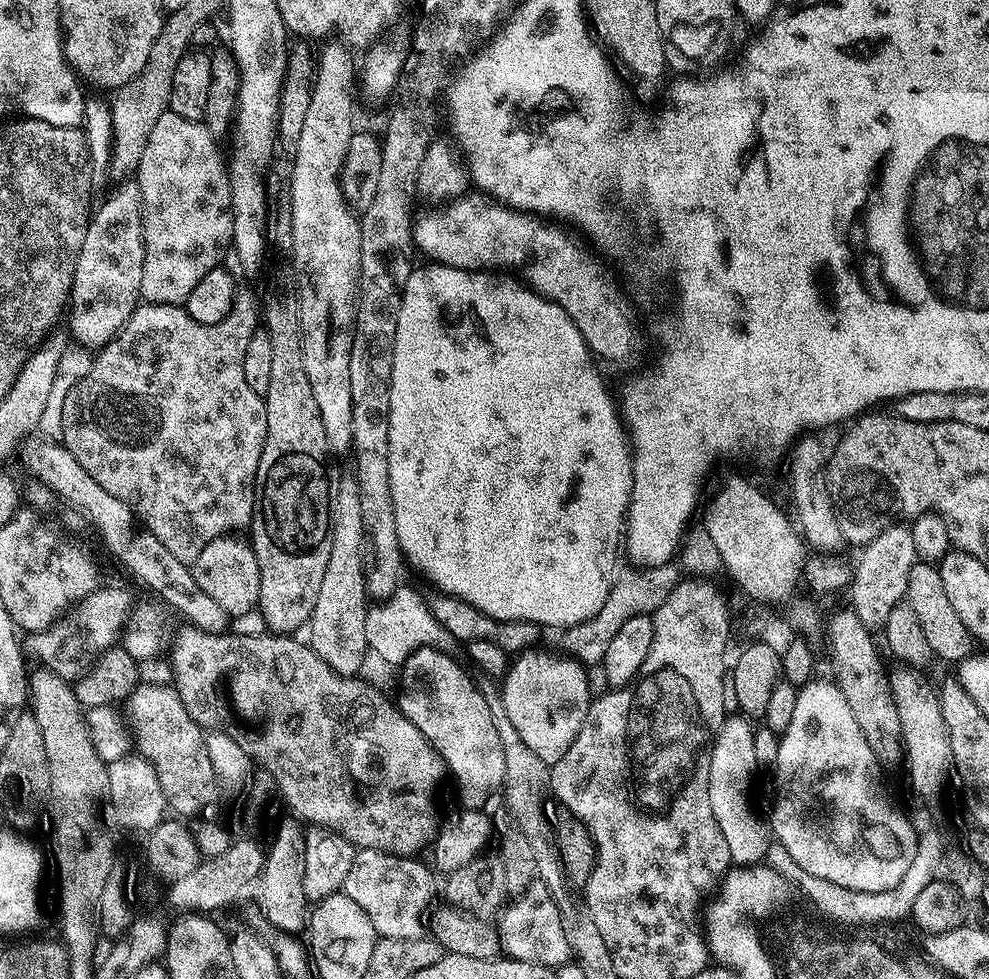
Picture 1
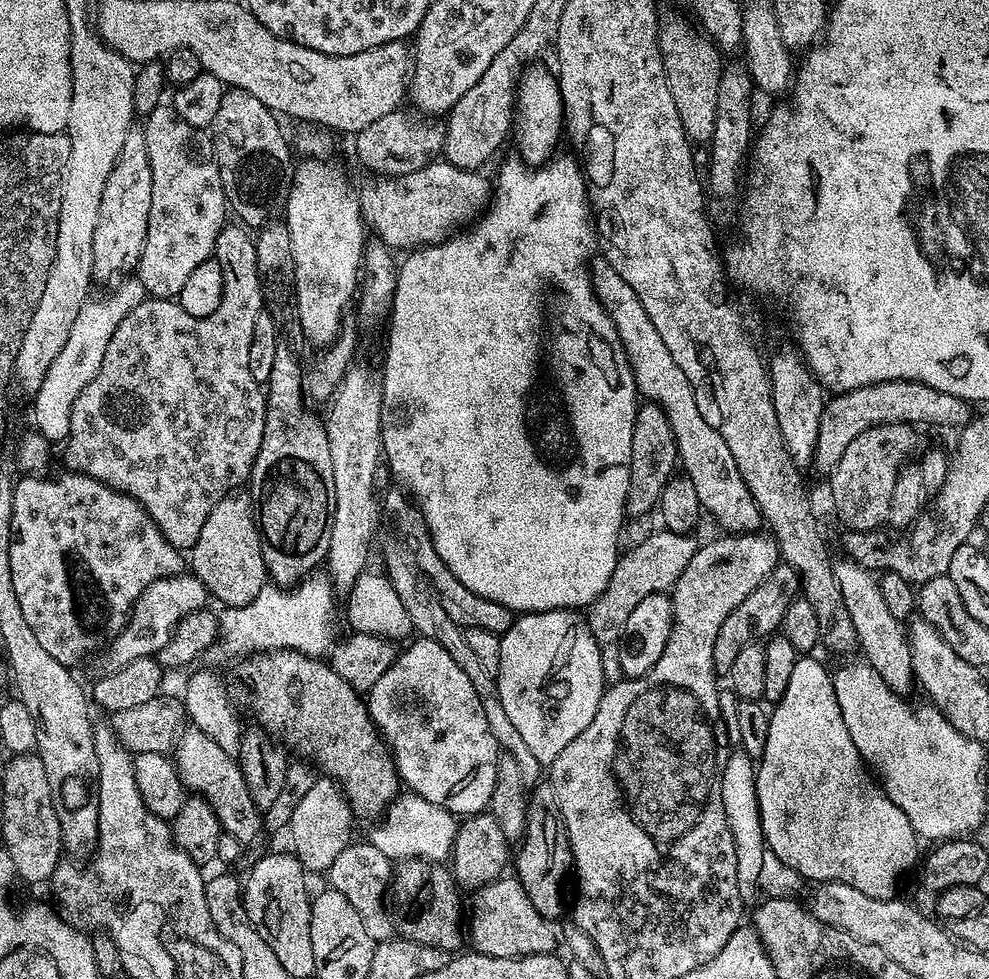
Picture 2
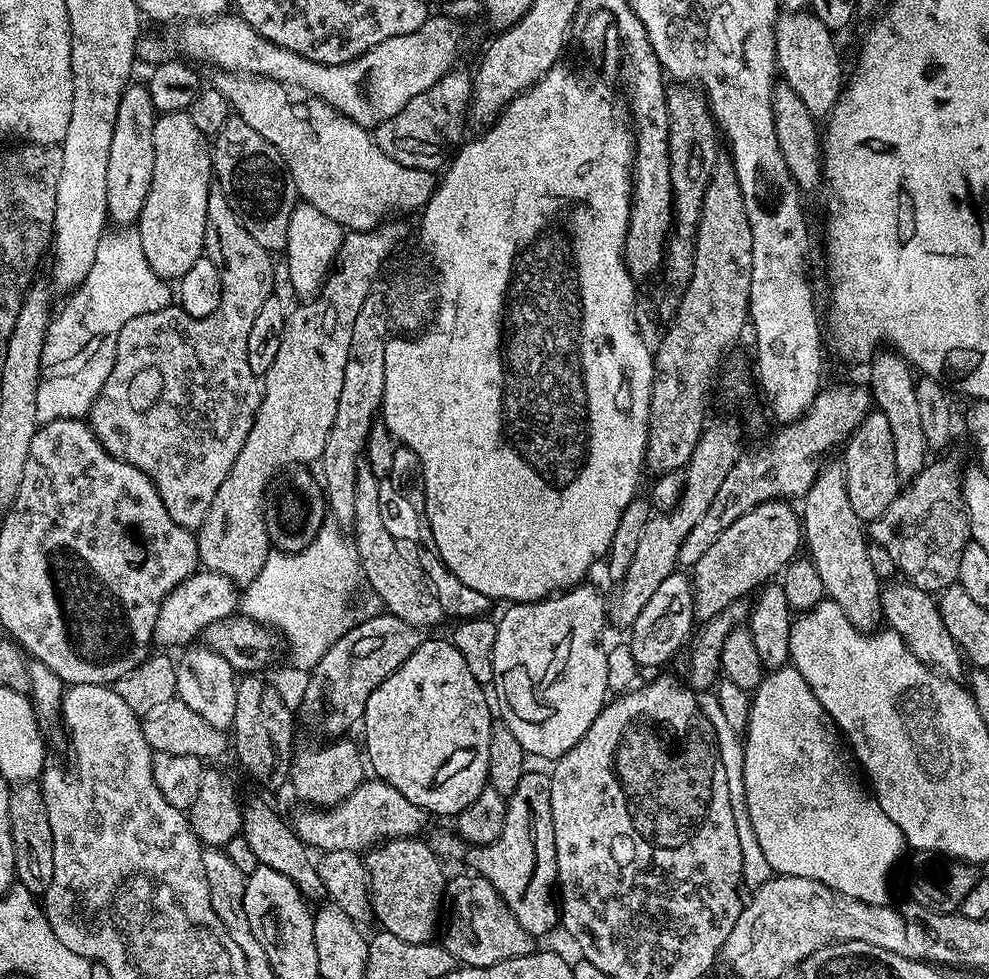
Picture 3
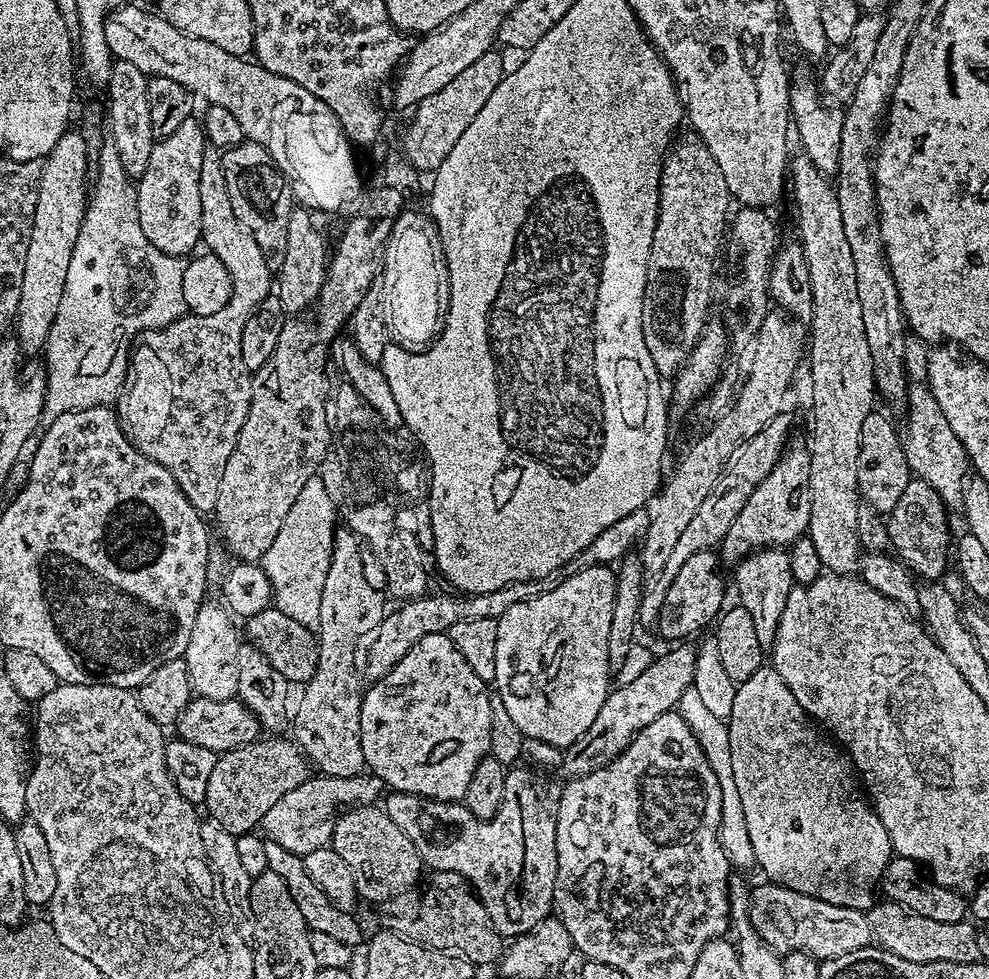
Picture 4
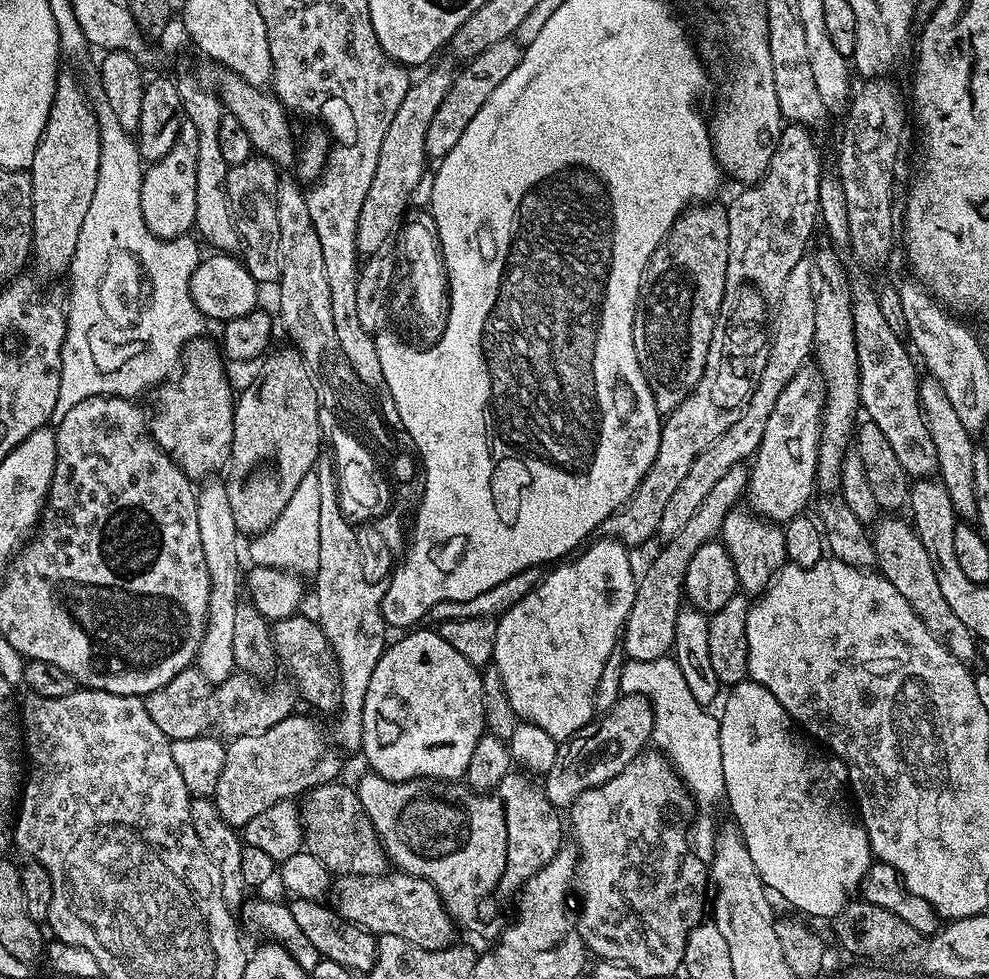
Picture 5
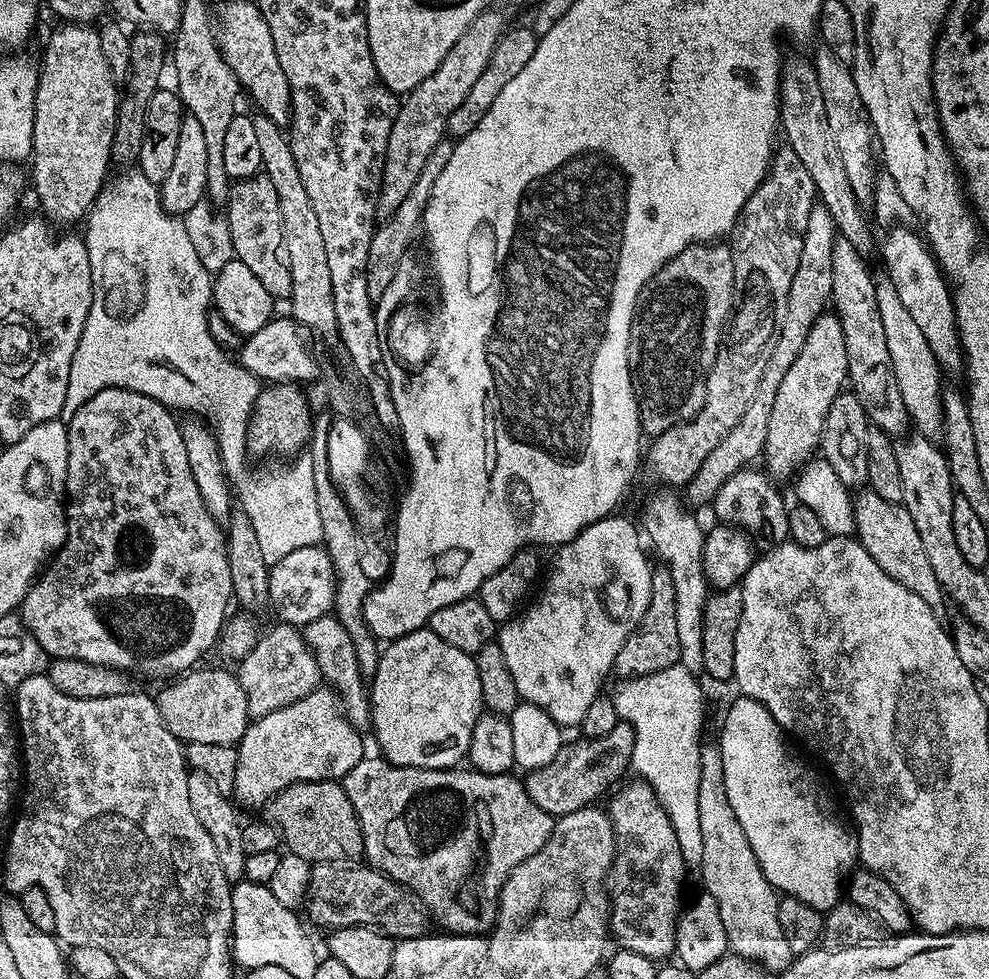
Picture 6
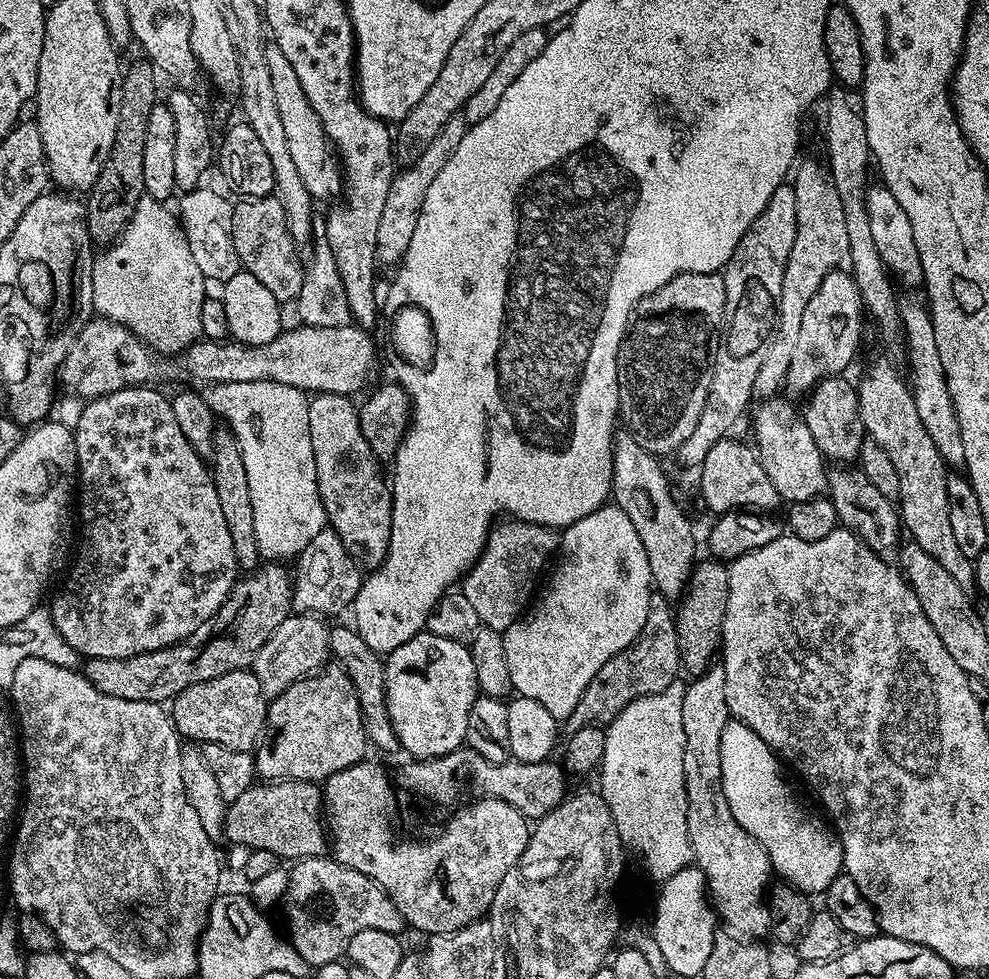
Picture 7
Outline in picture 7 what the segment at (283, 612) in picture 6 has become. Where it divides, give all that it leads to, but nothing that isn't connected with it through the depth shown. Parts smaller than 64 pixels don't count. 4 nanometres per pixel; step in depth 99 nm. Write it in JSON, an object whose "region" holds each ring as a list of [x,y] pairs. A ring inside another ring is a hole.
{"region":[[[325,528],[295,557],[296,572],[292,576],[292,608],[300,614],[315,614],[321,618],[336,616],[340,611],[351,609],[362,583],[362,572],[357,561],[342,546],[331,528]]]}

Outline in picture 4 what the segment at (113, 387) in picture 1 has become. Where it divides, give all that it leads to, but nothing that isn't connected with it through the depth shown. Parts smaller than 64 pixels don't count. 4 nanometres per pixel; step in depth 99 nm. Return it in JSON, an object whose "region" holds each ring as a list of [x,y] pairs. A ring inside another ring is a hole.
{"region":[[[205,147],[198,191],[202,194],[200,238],[203,247],[214,250],[222,266],[230,270],[230,302],[226,302],[218,314],[185,314],[165,328],[150,328],[140,333],[130,349],[128,379],[116,397],[114,411],[128,441],[146,458],[158,462],[158,466],[164,466],[170,472],[194,510],[212,514],[216,511],[222,470],[226,470],[226,462],[230,462],[230,454],[234,454],[238,434],[242,434],[242,422],[246,422],[246,414],[250,414],[253,373],[249,372],[246,362],[242,362],[242,330],[246,330],[246,322],[250,322],[261,302],[273,291],[274,270],[266,266],[262,246],[254,242],[234,214],[230,190],[226,190],[226,170],[222,170],[221,149]]]}

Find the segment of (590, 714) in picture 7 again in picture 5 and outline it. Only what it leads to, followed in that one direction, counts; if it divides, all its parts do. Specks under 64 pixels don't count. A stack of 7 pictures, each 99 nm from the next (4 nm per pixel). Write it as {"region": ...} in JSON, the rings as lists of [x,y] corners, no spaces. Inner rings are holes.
{"region":[[[743,463],[736,464],[722,478],[718,478],[714,490],[706,494],[702,506],[674,534],[665,544],[664,549],[648,564],[648,569],[639,573],[634,594],[634,606],[630,606],[628,620],[624,623],[622,633],[622,651],[628,660],[641,660],[650,662],[654,658],[662,658],[673,651],[675,642],[675,622],[682,607],[684,596],[684,575],[690,558],[698,546],[702,546],[707,540],[717,539],[720,535],[720,527],[723,519],[741,503],[742,497],[748,491],[749,469]],[[740,500],[740,502],[739,502]],[[681,600],[681,601],[680,601]]]}

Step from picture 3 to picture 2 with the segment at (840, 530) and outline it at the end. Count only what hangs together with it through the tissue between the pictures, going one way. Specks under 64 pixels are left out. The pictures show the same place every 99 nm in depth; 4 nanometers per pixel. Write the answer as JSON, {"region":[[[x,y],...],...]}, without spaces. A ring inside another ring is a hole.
{"region":[[[849,558],[837,559],[832,565],[834,570],[834,578],[838,580],[838,587],[842,590],[842,602],[846,602],[846,610],[850,613],[850,622],[854,622],[854,634],[856,635],[856,643],[859,651],[864,651],[863,659],[868,663],[884,682],[895,692],[907,693],[908,687],[913,687],[914,675],[912,673],[912,663],[910,662],[910,648],[908,646],[908,635],[906,628],[901,621],[894,618],[894,614],[890,614],[890,609],[886,606],[880,589],[879,579],[869,569],[856,563]]]}

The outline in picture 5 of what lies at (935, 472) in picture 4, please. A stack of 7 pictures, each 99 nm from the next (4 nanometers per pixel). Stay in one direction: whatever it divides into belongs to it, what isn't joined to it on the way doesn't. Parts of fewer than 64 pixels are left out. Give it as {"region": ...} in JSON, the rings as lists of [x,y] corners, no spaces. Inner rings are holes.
{"region":[[[864,276],[857,280],[855,277],[851,286],[854,346],[858,350],[860,406],[863,415],[868,415],[865,417],[870,423],[878,426],[882,434],[886,434],[898,462],[902,462],[902,470],[906,470],[909,477],[931,477],[937,471],[936,451],[934,438],[930,438],[930,430],[924,421],[924,411],[920,408],[920,386],[916,368],[912,365],[913,355],[905,341],[890,330],[878,304],[873,281]]]}

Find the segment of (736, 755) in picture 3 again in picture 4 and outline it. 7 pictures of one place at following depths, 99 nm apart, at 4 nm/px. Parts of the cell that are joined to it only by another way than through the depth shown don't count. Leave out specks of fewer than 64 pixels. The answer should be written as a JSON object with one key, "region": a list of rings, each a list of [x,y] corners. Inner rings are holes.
{"region":[[[693,686],[683,692],[678,711],[683,720],[690,726],[691,732],[698,738],[699,746],[706,754],[707,761],[710,762],[711,769],[714,770],[714,774],[718,778],[719,789],[722,792],[720,844],[727,856],[728,863],[738,872],[752,870],[756,865],[756,859],[754,858],[754,848],[747,833],[746,818],[743,817],[742,802],[739,801],[737,782],[731,765],[728,725],[705,707],[698,691]]]}

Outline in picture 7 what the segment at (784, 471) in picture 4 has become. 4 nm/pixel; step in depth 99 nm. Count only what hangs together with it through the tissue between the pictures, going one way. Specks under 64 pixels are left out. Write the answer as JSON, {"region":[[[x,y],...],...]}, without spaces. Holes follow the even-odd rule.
{"region":[[[837,270],[826,274],[814,298],[806,302],[802,327],[798,329],[794,354],[790,358],[790,370],[784,376],[783,391],[789,392],[789,397],[803,397],[824,379],[847,373],[860,348],[860,331],[864,328],[864,320],[866,324],[862,294],[858,294],[851,271]]]}

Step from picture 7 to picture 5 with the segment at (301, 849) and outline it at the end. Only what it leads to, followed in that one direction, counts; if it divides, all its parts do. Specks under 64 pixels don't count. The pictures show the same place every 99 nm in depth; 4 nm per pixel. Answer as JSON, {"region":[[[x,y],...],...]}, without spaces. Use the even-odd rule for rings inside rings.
{"region":[[[341,782],[323,784],[312,788],[299,805],[303,824],[303,847],[318,862],[322,862],[329,873],[341,876],[383,876],[389,871],[390,861],[384,853],[382,842],[358,798],[355,787],[348,788]]]}

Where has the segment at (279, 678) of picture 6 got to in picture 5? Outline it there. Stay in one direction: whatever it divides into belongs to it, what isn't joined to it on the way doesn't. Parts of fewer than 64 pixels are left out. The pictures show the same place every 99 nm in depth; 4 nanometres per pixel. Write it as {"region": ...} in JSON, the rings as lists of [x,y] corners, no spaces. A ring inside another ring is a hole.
{"region":[[[235,671],[219,685],[214,696],[214,724],[220,727],[219,735],[224,738],[235,738],[246,734],[262,734],[262,730],[270,730],[287,716],[293,715],[292,708],[298,704],[298,693],[287,679],[280,680],[273,688],[261,682],[255,676],[247,676],[245,672]]]}

